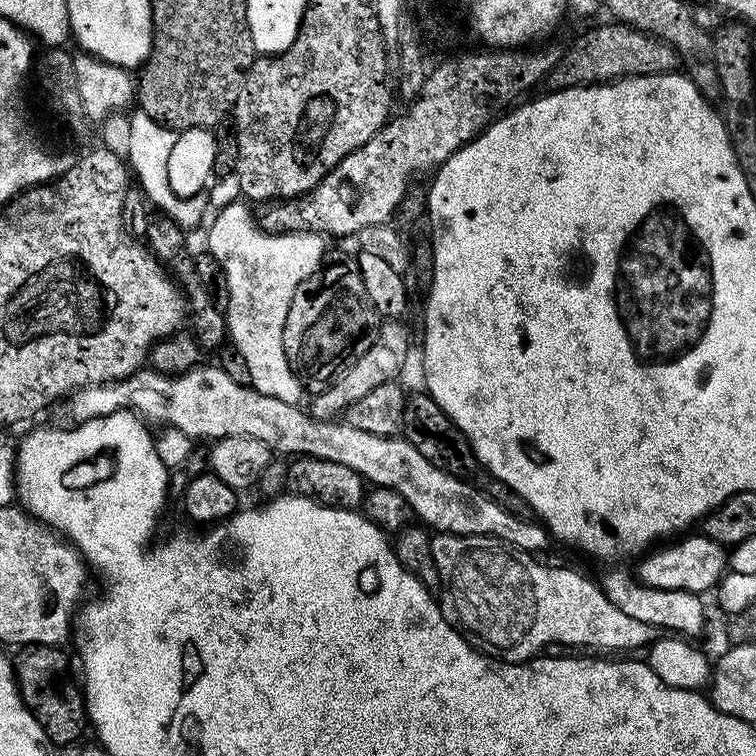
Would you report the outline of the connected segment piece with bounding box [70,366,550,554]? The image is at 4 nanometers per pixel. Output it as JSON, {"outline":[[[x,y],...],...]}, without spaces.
{"outline":[[[197,366],[190,371],[184,372],[180,376],[167,377],[163,372],[155,370],[141,370],[128,376],[124,380],[115,380],[109,384],[92,384],[89,388],[81,388],[71,393],[73,421],[93,420],[98,416],[109,416],[114,412],[135,412],[137,416],[149,425],[167,426],[175,428],[177,432],[184,436],[191,436],[215,442],[224,436],[245,436],[246,438],[258,438],[267,448],[271,448],[273,453],[289,452],[289,457],[313,456],[322,458],[330,462],[340,462],[342,466],[350,466],[359,476],[363,476],[369,485],[382,488],[392,488],[412,507],[413,513],[417,517],[421,516],[423,523],[429,529],[437,533],[449,532],[459,536],[494,536],[497,540],[504,541],[505,544],[512,545],[522,552],[529,554],[540,554],[547,544],[550,544],[548,529],[539,522],[523,520],[498,506],[479,487],[471,488],[459,476],[450,476],[447,472],[438,470],[418,450],[414,445],[400,436],[379,436],[378,434],[366,434],[366,430],[354,430],[354,426],[343,422],[333,422],[331,420],[318,420],[307,411],[303,412],[303,407],[281,402],[278,398],[270,398],[262,394],[257,388],[249,386],[247,383],[239,384],[230,373],[224,368],[204,368]]]}

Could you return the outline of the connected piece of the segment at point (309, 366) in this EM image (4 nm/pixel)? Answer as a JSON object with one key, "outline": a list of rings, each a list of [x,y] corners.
{"outline":[[[355,259],[325,263],[294,290],[282,334],[284,353],[305,385],[327,386],[342,375],[376,339],[378,313],[362,286]]]}

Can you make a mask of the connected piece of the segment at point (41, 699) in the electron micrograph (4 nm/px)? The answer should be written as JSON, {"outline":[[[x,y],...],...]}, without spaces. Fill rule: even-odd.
{"outline":[[[25,644],[14,657],[16,686],[24,704],[34,714],[34,718],[44,728],[49,741],[56,744],[72,744],[80,735],[86,732],[86,709],[84,707],[84,694],[79,687],[76,688],[68,681],[68,660],[64,657],[65,649],[50,644]]]}

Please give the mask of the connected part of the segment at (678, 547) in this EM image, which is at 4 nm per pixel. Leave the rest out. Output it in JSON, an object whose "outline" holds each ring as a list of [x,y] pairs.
{"outline":[[[703,534],[687,536],[665,543],[668,544],[665,548],[653,547],[639,561],[641,564],[638,579],[641,584],[658,592],[678,590],[679,592],[705,594],[704,592],[711,593],[715,589],[716,585],[720,583],[720,579],[730,568],[730,556],[725,545],[714,542],[709,536]]]}

